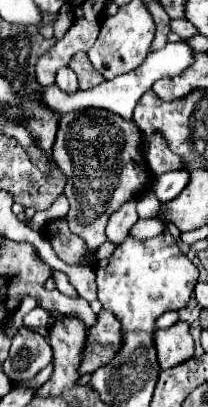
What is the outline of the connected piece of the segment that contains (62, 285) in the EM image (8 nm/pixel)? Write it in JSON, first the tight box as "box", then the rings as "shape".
{"box":[52,269,78,297],"shape":[[[52,269],[52,277],[54,277],[56,289],[58,289],[60,293],[64,293],[64,295],[68,295],[68,297],[78,297],[76,289],[72,287],[72,283],[68,281],[68,277],[66,277],[62,271],[54,271],[54,269]]]}

